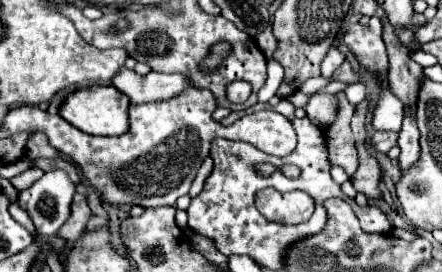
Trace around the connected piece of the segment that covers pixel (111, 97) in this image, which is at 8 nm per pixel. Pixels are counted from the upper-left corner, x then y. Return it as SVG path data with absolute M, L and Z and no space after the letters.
M88 86L70 94L60 106L60 114L64 120L68 120L72 126L76 126L86 134L94 134L98 130L96 132L98 136L120 136L130 128L128 106L130 98L126 98L114 86Z

